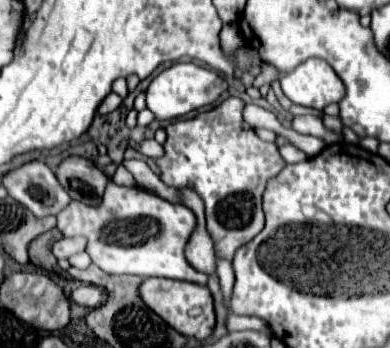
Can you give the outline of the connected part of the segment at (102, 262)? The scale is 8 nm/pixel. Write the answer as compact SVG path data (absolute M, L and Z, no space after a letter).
M112 182L104 194L104 204L86 206L70 202L56 218L58 230L64 236L84 236L88 240L88 254L94 264L108 274L134 274L140 278L162 276L196 284L206 284L210 278L208 274L198 272L184 254L196 228L194 212L186 206L170 204L148 190L124 188Z

